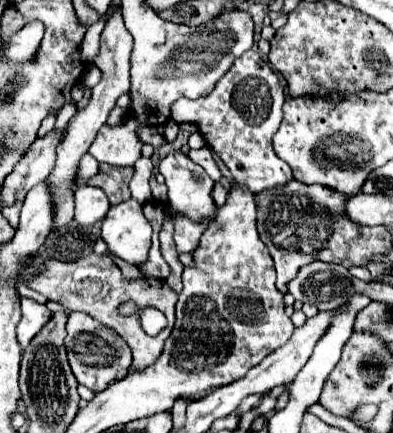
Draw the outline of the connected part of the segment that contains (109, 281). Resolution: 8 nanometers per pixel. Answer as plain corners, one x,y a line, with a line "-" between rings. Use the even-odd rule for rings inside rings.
91,251
89,255
71,262
49,259
45,265
47,265
47,269
39,275
33,275
29,287
43,293
47,299
61,303
69,311
83,311
83,313
91,315
93,319
97,319
99,323
103,323
105,327
115,329
133,351
133,369
135,371
145,371
147,367
151,367
159,359
159,355
163,351
163,343
171,335
171,329
175,323
175,303
177,303
177,293
169,285
165,285
165,281
151,279
151,277
143,277
139,281
129,281
123,277
119,267
113,263
113,259
107,253
99,257
-
129,299
133,299
139,309
155,307
155,309
163,311
165,317
169,319
167,329
163,333
159,333
157,337
147,337
139,325
137,315
129,315
129,317
119,315
117,307

